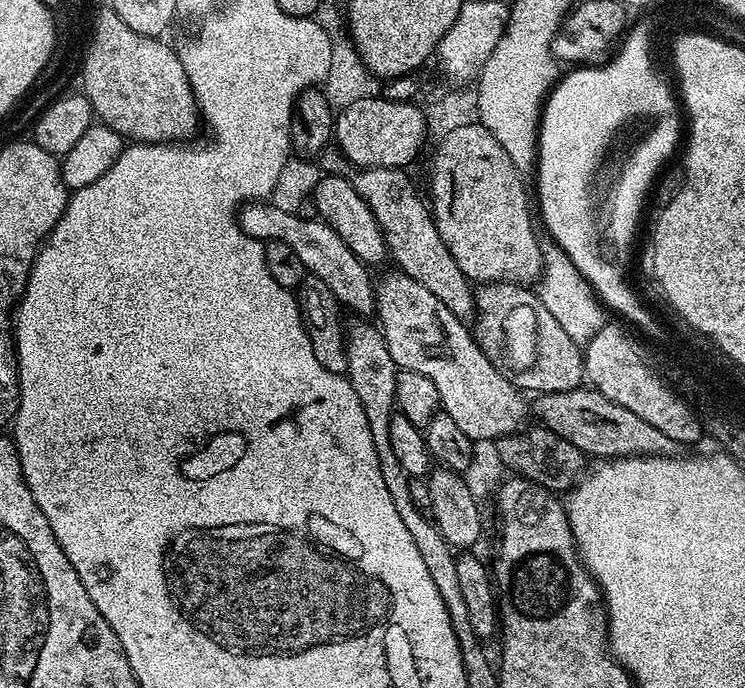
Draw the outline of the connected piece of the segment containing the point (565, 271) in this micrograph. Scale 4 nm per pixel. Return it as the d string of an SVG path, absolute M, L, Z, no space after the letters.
M541 239L540 252L544 255L544 266L538 277L538 295L542 306L546 306L546 310L558 318L558 326L562 326L562 330L566 330L576 344L587 345L588 340L594 338L594 334L598 334L606 322L604 304L594 295L587 278L575 268L571 258L553 239Z

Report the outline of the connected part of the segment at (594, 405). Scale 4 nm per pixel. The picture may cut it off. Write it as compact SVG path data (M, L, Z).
M591 386L565 392L539 393L531 401L530 408L541 425L578 446L578 450L582 450L588 458L675 456L678 452L674 438L666 438L662 430L650 426L650 422L642 422L638 414L626 410L626 406L618 406L618 402L610 402L606 394Z

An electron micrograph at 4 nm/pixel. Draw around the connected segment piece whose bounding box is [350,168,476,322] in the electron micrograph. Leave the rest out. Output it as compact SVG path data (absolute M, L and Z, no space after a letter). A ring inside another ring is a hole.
M362 168L353 173L350 179L354 190L358 190L366 206L370 206L382 230L384 241L388 243L391 259L393 261L396 259L395 267L405 272L410 278L414 278L414 282L426 286L426 290L430 290L430 294L434 294L434 298L438 298L438 302L442 302L442 306L446 306L446 310L450 310L458 319L465 322L471 321L476 310L473 285L468 276L462 274L462 270L458 270L458 262L454 262L454 254L446 250L446 242L442 242L442 234L438 234L438 226L432 217L432 209L426 203L425 197L423 200L419 190L412 185L411 178L407 176L409 173L399 168Z

